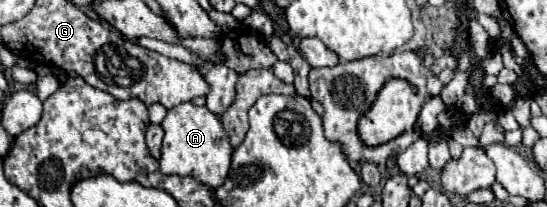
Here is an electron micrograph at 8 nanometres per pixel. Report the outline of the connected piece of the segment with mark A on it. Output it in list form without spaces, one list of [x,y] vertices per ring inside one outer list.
[[[184,102],[168,110],[162,128],[164,128],[164,140],[162,140],[160,172],[164,172],[166,176],[192,176],[212,190],[224,184],[230,170],[232,146],[228,140],[228,132],[224,130],[216,114],[208,112],[206,106],[194,106],[192,102]]]

